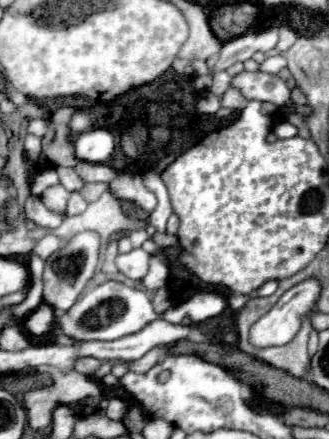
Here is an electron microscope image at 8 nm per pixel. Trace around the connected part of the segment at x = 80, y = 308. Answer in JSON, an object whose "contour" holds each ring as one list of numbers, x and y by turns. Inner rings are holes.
{"contour":[[105,282,101,286,85,290,81,298,75,302,75,306,57,320,57,328,61,328,63,334,73,336,77,340,117,340,143,330,157,318,159,316,143,290,129,288,121,282]]}

